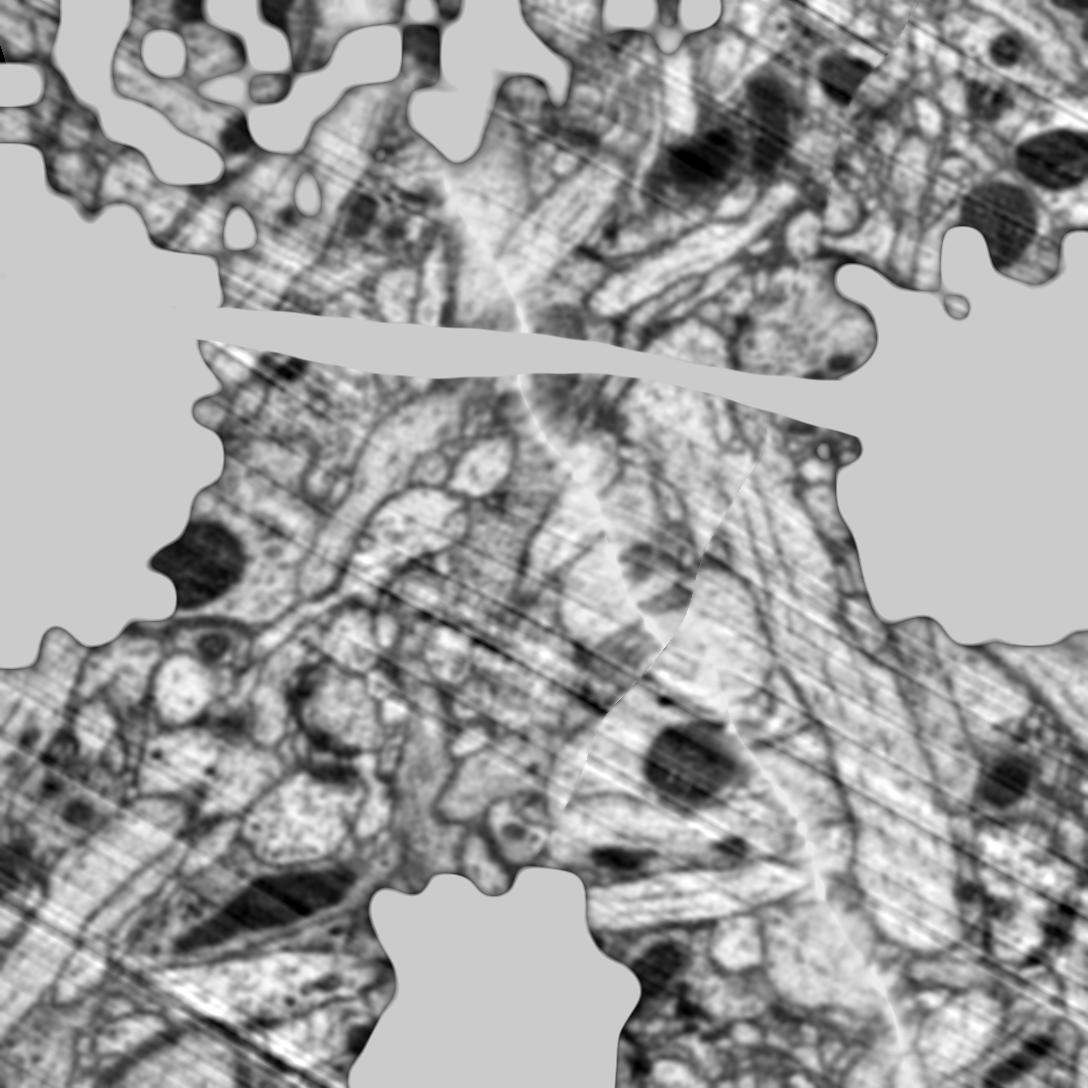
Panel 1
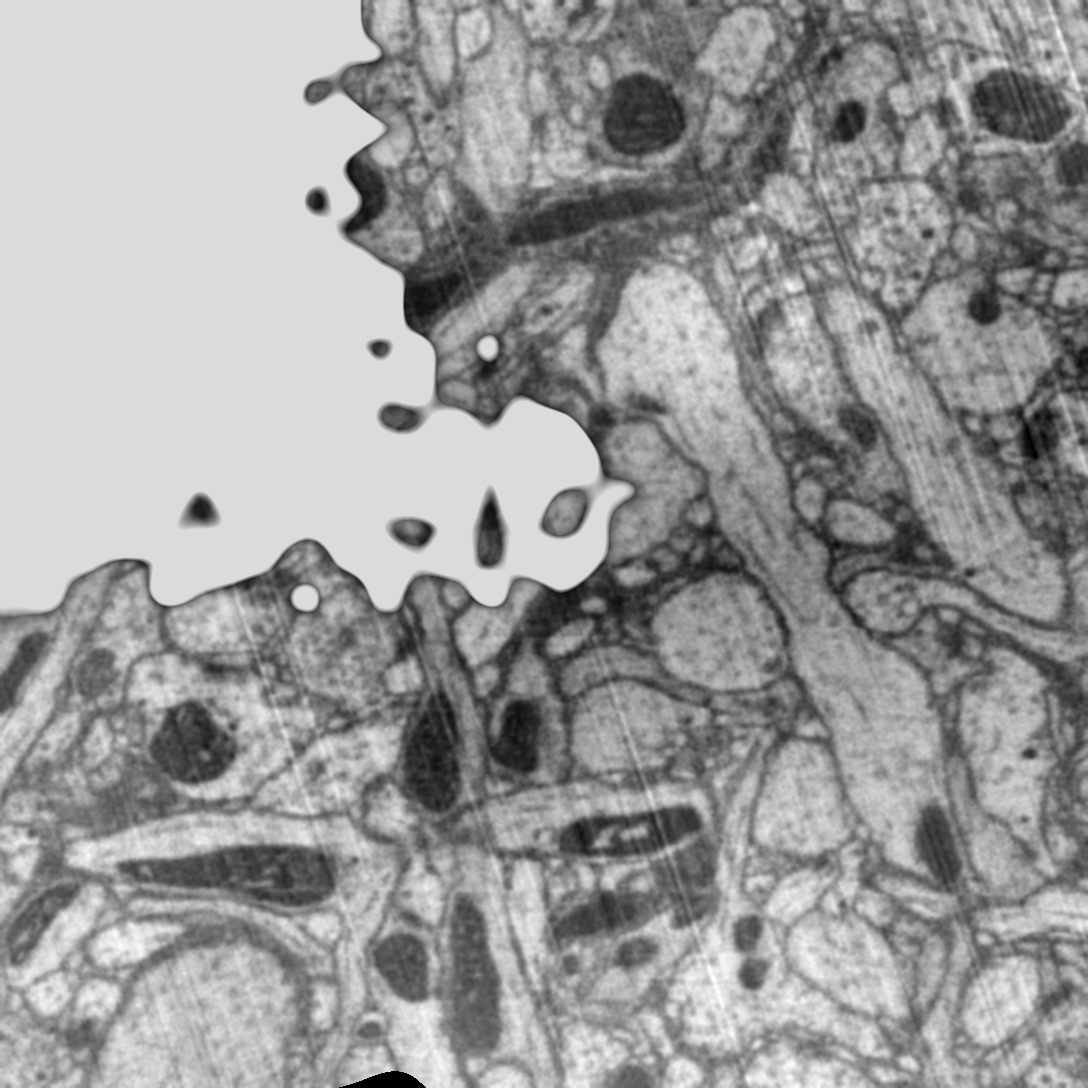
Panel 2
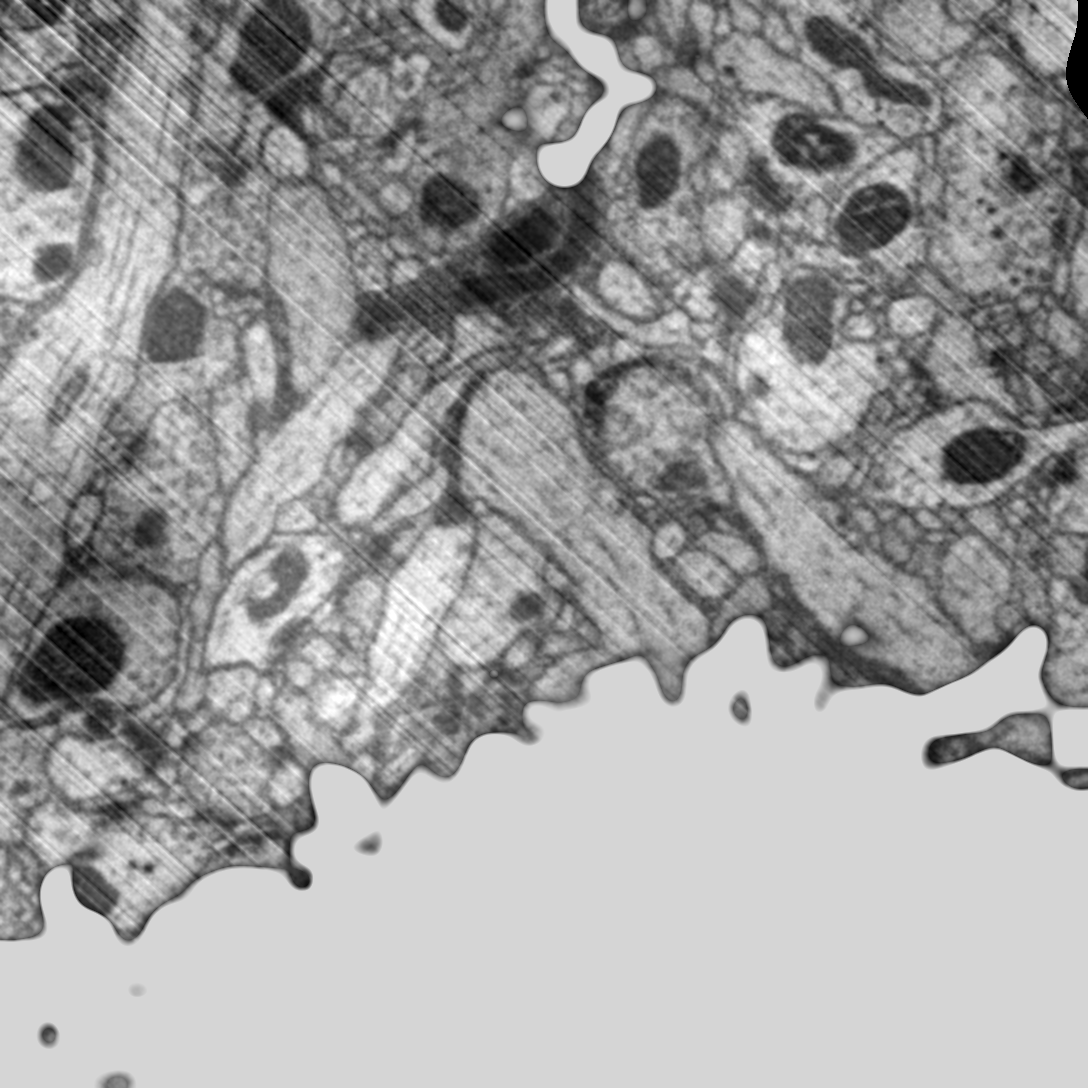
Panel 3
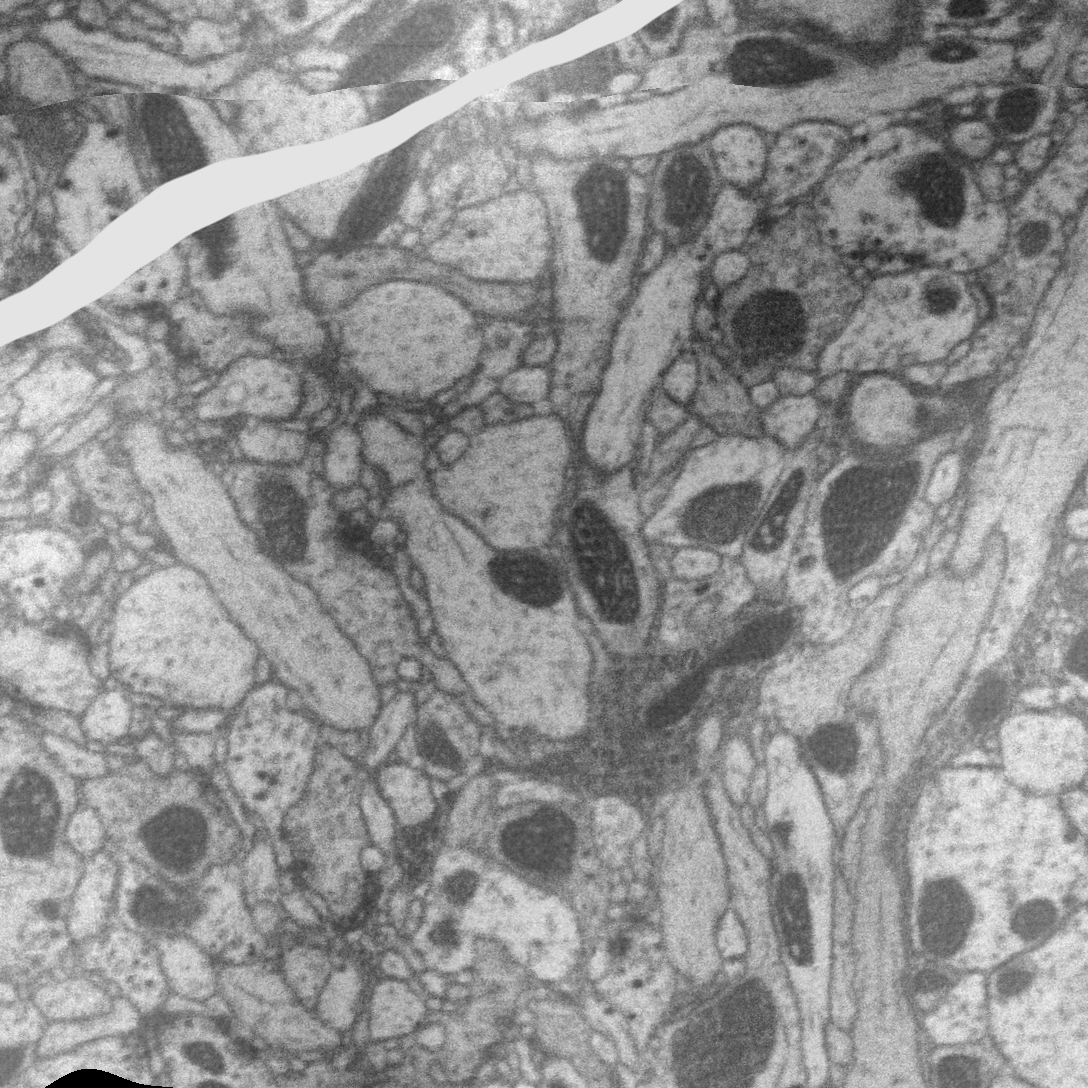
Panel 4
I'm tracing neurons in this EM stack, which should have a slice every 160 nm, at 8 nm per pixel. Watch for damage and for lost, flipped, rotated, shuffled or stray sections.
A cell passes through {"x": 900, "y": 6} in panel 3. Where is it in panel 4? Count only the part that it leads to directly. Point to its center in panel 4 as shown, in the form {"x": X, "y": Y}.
{"x": 75, "y": 997}

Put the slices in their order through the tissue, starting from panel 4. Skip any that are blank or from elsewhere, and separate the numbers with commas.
4, 2, 3, 1

